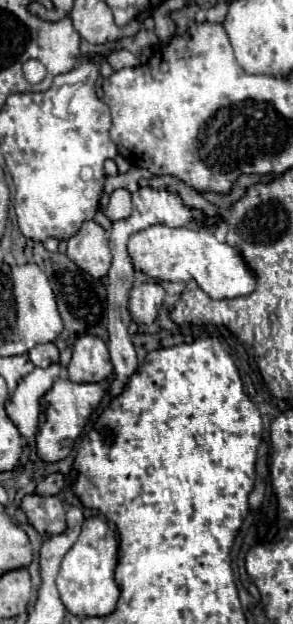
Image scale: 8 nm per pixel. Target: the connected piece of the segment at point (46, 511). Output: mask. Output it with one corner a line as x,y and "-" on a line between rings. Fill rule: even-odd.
27,494
21,502
21,510
29,518
29,524
39,534
61,534
65,530
65,508
57,496

